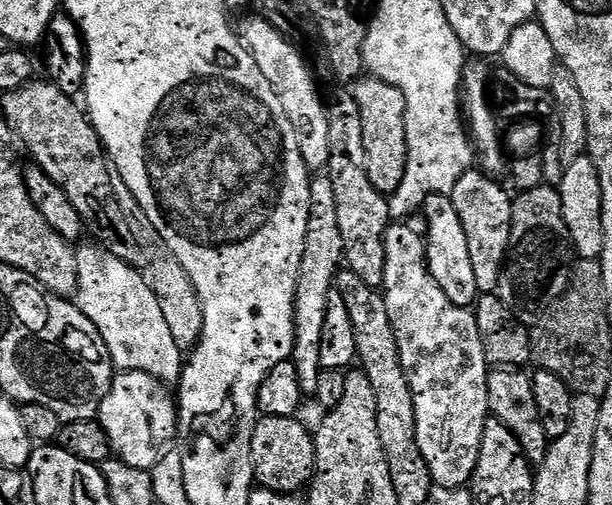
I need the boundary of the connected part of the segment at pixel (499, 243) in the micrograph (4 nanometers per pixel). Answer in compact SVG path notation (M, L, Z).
M470 170L461 175L459 182L455 182L455 190L451 194L455 214L459 214L459 222L463 222L463 234L467 234L467 251L471 253L475 286L481 294L496 293L501 267L509 254L513 196L510 189L505 189L497 180L500 179L484 170Z

